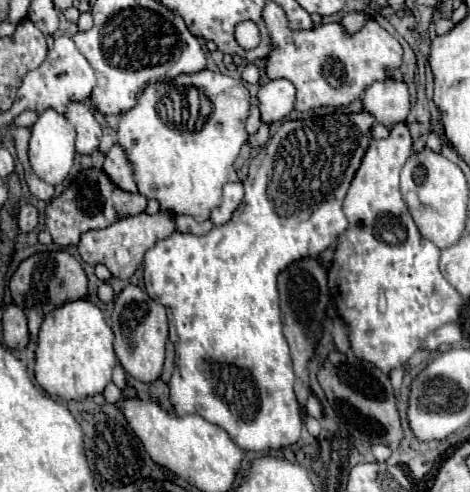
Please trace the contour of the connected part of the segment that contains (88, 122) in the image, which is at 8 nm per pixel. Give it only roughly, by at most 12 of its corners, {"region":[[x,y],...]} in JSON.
{"region":[[80,101],[66,105],[76,151],[96,151],[102,129]]}

